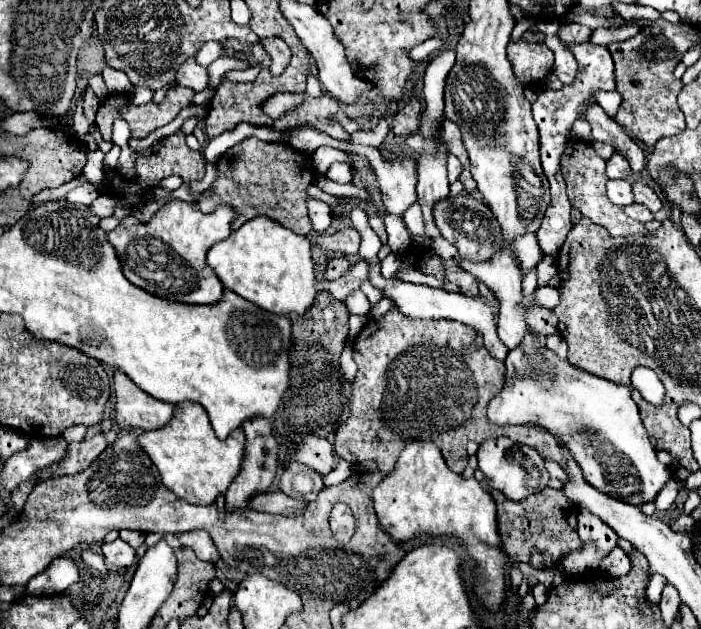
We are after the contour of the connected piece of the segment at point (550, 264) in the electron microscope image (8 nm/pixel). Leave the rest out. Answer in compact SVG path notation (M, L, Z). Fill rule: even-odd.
M544 256L536 270L538 270L538 286L544 286L556 274L556 258L554 256Z

